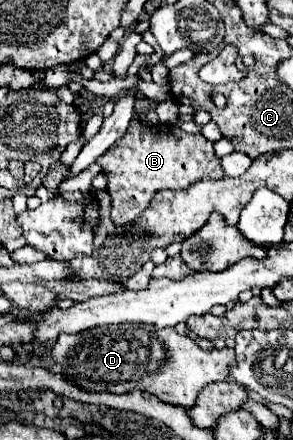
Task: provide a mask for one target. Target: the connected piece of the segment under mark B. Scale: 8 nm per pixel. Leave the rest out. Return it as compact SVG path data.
M132 121L124 137L110 147L98 161L108 181L108 193L112 197L110 219L116 227L132 223L150 203L152 195L160 189L188 189L200 179L222 179L220 159L214 155L214 143L202 133L186 133L176 125L160 123L158 127L142 121Z

